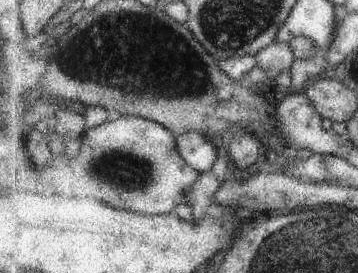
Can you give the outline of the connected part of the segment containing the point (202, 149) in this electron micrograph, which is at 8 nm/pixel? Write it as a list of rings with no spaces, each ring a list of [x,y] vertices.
[[[186,132],[177,135],[180,152],[194,168],[200,172],[212,170],[218,160],[219,142],[202,132]]]

